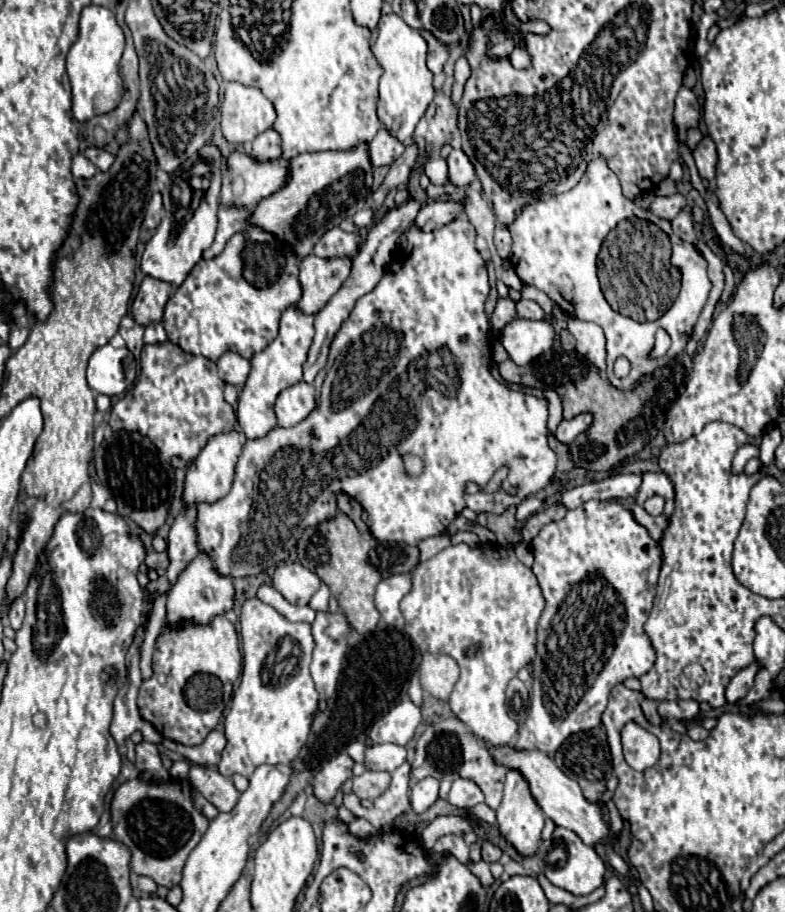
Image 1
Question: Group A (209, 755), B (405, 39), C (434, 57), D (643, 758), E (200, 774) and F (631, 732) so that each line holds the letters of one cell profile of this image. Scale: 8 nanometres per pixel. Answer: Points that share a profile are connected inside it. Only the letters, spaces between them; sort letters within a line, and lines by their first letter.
A
B
C
D F
E

